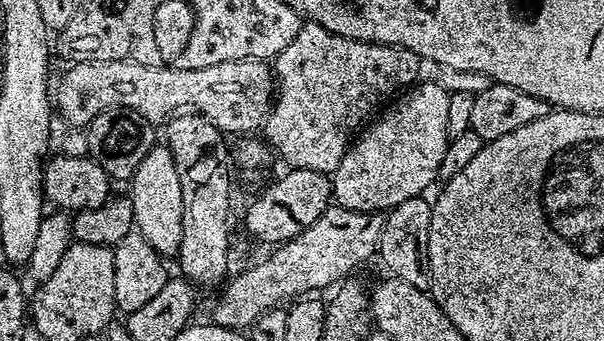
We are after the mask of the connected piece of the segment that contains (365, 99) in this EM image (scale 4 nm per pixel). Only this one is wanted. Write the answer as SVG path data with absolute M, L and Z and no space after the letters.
M300 24L294 39L273 59L273 81L277 88L273 93L273 104L261 126L262 140L274 156L276 153L284 161L284 166L318 173L333 170L347 149L352 134L388 100L386 97L390 93L398 94L404 88L407 65L403 62L403 57L400 50L389 45L350 41L347 37L338 37L335 33L322 29L320 25Z

